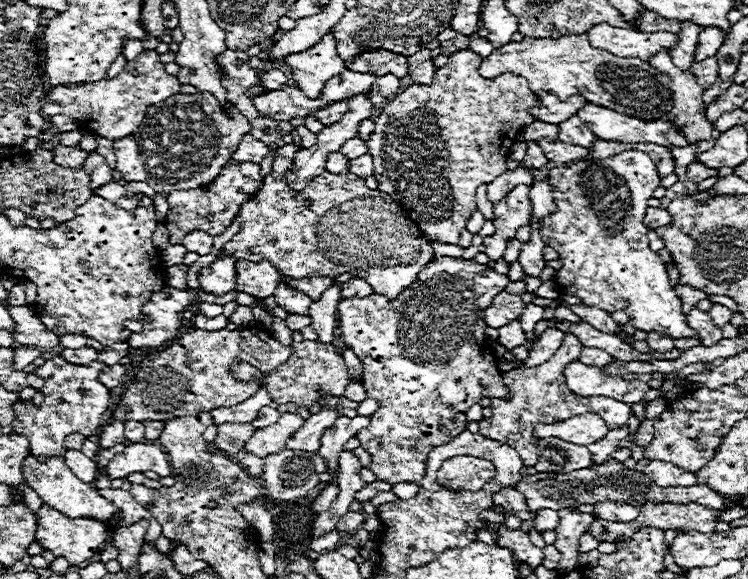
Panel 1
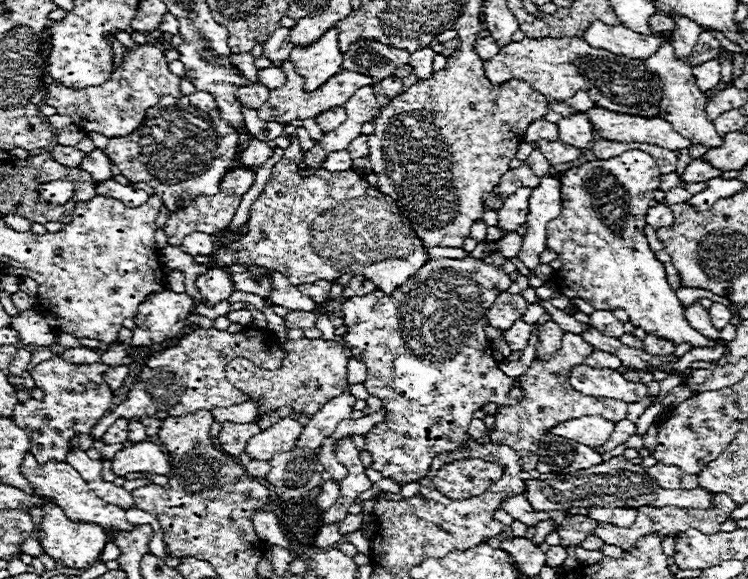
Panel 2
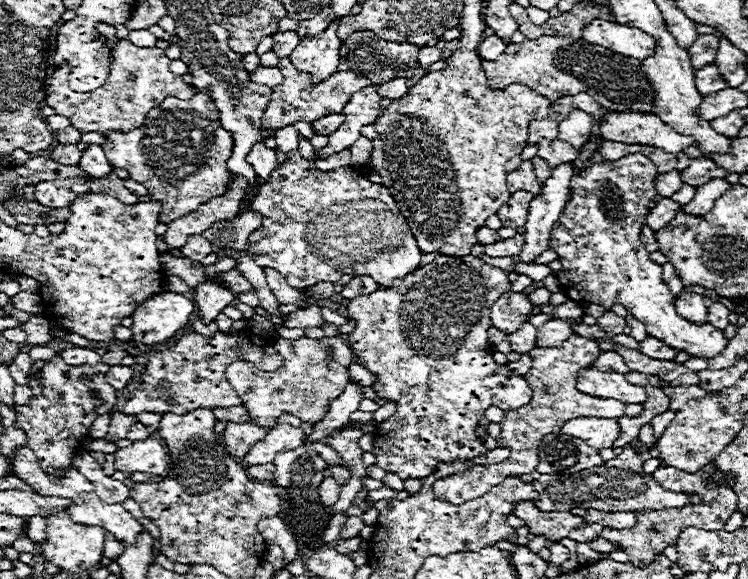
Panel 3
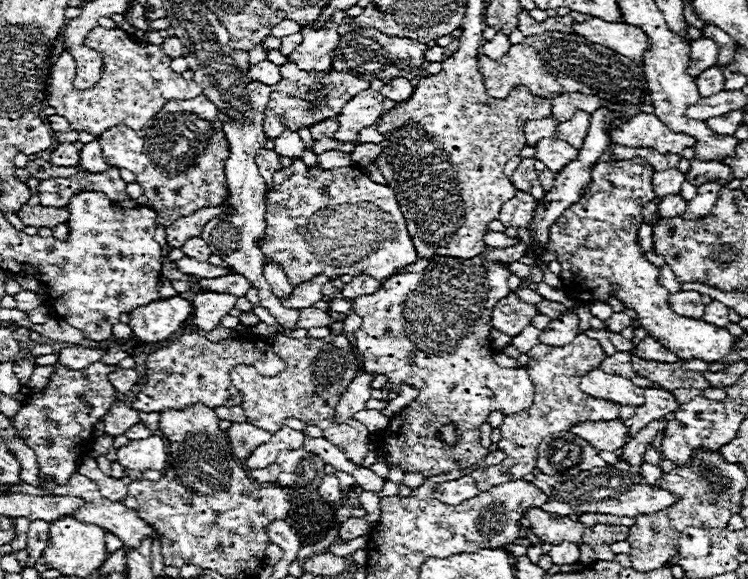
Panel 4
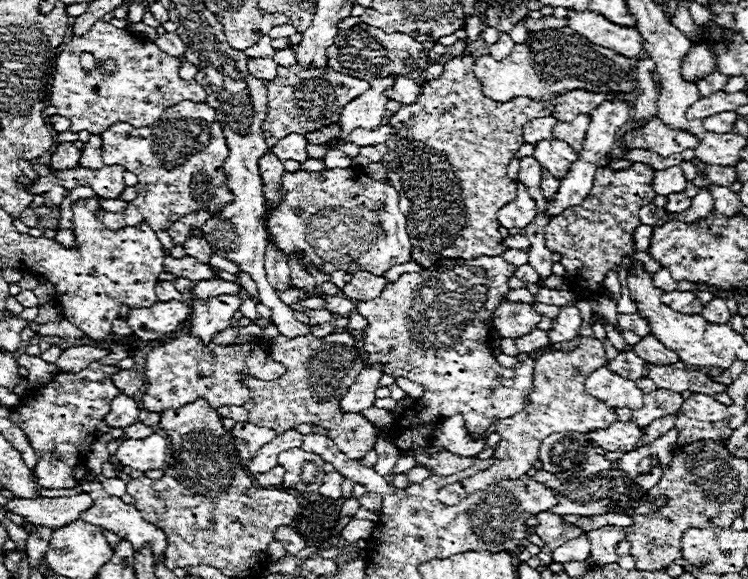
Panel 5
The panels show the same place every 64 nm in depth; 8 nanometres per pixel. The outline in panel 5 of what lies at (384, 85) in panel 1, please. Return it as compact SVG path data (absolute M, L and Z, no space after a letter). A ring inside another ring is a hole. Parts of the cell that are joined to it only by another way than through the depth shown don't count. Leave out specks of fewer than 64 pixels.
M398 76L396 84L390 90L386 90L386 98L396 100L400 104L414 104L420 94L422 94L422 86L406 76Z

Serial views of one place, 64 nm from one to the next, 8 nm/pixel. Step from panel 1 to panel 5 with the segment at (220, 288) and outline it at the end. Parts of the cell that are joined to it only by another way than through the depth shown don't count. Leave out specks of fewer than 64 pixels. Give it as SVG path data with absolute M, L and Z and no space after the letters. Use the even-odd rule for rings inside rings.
M236 294L210 298L208 302L192 302L190 334L200 338L202 344L210 344L218 332L230 328L234 312L240 310L240 304L242 300Z

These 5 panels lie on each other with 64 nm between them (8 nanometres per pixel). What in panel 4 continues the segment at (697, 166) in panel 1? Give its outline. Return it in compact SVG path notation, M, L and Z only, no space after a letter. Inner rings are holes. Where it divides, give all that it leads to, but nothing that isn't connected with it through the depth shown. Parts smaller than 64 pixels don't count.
M692 160L692 170L686 174L686 180L694 186L706 184L706 182L718 182L718 184L728 184L732 180L732 170L726 164L720 162L700 162Z

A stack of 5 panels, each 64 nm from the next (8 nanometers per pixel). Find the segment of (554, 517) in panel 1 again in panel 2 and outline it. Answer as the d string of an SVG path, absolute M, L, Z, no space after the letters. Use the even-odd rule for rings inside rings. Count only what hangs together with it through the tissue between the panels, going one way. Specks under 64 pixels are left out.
M552 519L540 522L535 528L535 535L532 538L532 542L536 546L539 546L545 541L546 536L552 532L550 530L554 530L554 523Z

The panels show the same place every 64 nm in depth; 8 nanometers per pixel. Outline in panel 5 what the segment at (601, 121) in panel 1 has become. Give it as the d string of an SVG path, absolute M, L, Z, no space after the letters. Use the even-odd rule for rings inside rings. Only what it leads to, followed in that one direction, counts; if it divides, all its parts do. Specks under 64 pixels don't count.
M652 118L646 122L642 130L630 130L624 136L624 144L634 148L642 146L644 150L654 150L656 154L676 154L686 148L696 148L698 138L686 130L672 130L660 118Z

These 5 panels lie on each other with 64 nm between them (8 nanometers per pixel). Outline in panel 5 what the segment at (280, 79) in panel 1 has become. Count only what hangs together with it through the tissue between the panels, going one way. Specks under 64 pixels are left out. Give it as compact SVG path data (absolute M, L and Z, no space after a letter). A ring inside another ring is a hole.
M248 58L248 66L256 78L266 80L266 78L274 78L278 64L272 58Z

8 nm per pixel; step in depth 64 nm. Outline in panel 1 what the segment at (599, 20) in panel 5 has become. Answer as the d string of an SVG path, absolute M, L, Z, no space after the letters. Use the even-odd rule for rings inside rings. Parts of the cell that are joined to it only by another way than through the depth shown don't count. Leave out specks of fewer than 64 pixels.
M596 24L586 32L586 36L594 48L642 60L650 60L664 48L672 50L676 42L676 34L672 32L638 32L628 28L614 28L610 24Z

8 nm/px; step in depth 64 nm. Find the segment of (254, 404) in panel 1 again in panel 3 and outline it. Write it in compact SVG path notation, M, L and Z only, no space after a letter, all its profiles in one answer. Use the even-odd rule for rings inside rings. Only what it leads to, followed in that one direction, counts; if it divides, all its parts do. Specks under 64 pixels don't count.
M244 406L220 408L220 410L212 410L212 412L214 412L216 420L222 420L222 422L250 422L250 416Z

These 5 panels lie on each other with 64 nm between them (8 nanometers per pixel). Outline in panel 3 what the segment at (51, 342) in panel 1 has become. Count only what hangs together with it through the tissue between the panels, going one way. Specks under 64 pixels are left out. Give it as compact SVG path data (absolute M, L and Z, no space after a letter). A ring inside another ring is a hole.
M38 316L30 318L28 322L24 322L24 330L28 330L26 332L26 336L28 336L26 342L28 344L46 344L50 340L48 324L42 318L38 318Z

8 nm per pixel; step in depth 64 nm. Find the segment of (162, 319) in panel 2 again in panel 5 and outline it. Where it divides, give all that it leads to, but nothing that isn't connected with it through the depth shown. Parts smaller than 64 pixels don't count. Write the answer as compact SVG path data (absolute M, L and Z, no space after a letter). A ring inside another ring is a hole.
M178 300L156 302L150 308L132 308L128 314L130 328L142 340L158 340L170 332L176 332L188 318L190 306Z

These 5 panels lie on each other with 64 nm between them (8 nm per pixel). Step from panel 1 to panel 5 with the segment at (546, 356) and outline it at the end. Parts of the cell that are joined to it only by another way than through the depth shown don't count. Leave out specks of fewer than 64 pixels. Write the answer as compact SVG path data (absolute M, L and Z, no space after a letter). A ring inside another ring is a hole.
M576 304L560 306L560 314L554 318L552 328L548 330L550 342L558 344L558 342L568 342L568 340L576 338L580 324L582 324L582 316L580 310L576 308Z

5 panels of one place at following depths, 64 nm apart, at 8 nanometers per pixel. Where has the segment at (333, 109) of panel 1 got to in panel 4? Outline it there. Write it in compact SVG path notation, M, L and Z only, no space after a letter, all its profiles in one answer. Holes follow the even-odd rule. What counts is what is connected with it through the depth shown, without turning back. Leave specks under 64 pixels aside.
M330 118L330 122L320 122L318 126L312 126L310 132L312 132L312 140L334 138L334 134L338 132L338 120L336 118Z

